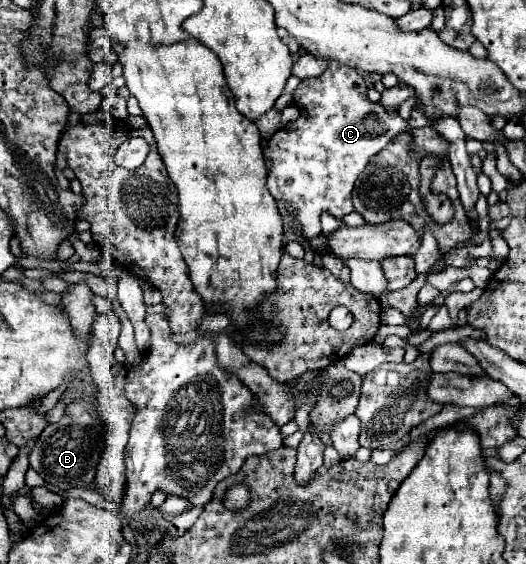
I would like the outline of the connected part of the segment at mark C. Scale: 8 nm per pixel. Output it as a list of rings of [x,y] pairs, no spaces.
[[[332,60],[330,66],[326,68],[324,74],[314,76],[310,80],[302,80],[300,86],[292,92],[292,100],[300,110],[300,118],[296,122],[290,122],[282,126],[266,144],[264,148],[264,158],[272,162],[268,170],[268,190],[270,194],[284,204],[284,210],[290,216],[288,228],[294,230],[300,226],[300,232],[304,238],[312,240],[322,234],[320,228],[320,214],[330,212],[337,219],[343,219],[348,212],[352,212],[352,188],[360,172],[366,168],[370,158],[382,150],[398,132],[410,132],[414,136],[412,146],[414,148],[424,148],[430,154],[440,154],[442,150],[448,152],[448,142],[432,128],[410,128],[406,120],[398,116],[394,108],[384,108],[382,104],[374,104],[366,96],[368,86],[362,78],[360,72],[354,72],[352,68],[346,68],[338,60]]]

